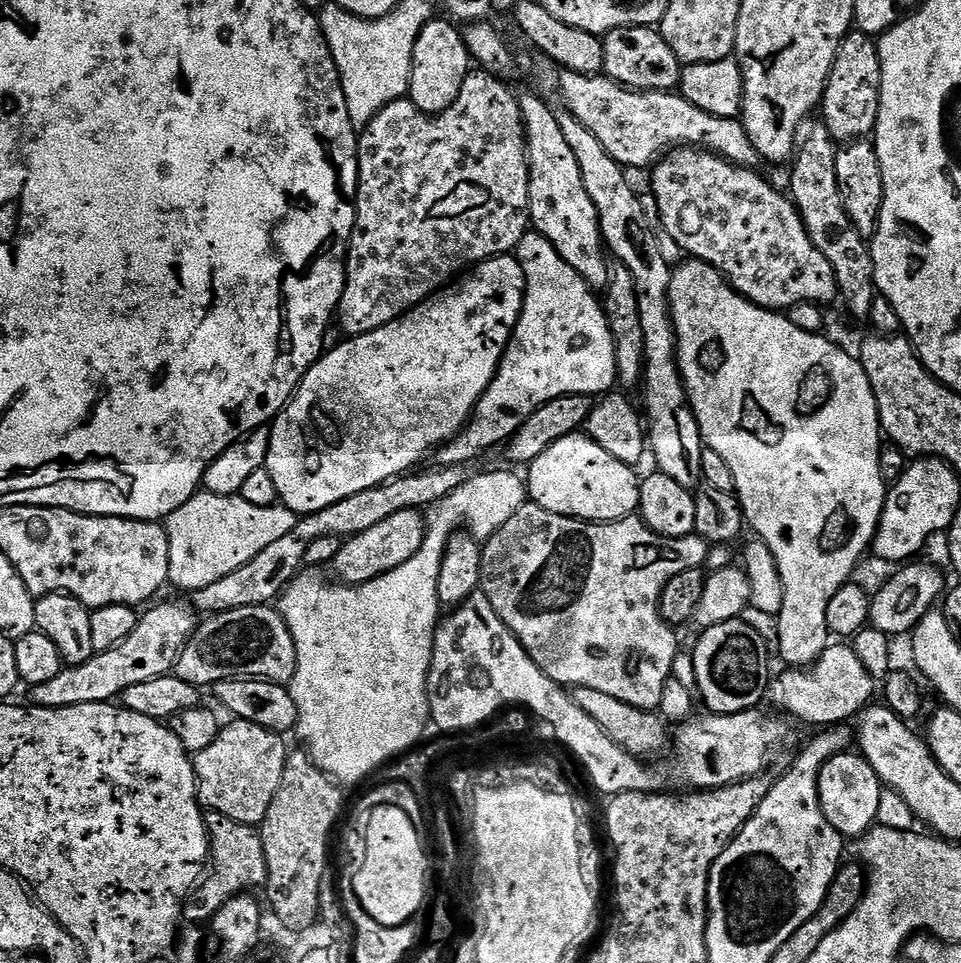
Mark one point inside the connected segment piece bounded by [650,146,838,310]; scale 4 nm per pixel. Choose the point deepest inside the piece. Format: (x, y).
(724, 214)

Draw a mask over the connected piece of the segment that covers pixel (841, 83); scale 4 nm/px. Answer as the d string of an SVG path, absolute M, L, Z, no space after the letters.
M859 30L849 31L834 58L834 66L824 86L822 119L837 142L855 142L871 137L880 113L882 66L877 41Z

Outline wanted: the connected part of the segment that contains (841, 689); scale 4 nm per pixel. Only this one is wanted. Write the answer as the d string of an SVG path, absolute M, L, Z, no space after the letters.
M847 643L829 645L812 667L784 671L780 678L771 681L770 698L804 722L820 724L818 726L845 723L850 717L857 717L873 701L876 681Z

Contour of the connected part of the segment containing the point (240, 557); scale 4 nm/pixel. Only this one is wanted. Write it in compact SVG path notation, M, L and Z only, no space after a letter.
M207 490L197 492L186 506L178 506L178 510L166 518L170 546L168 584L191 594L210 586L210 582L218 582L218 578L226 578L226 574L238 570L238 566L246 566L250 558L266 550L270 542L278 542L278 538L290 534L297 519L295 512L279 503L258 506L244 500L240 494L223 496Z

